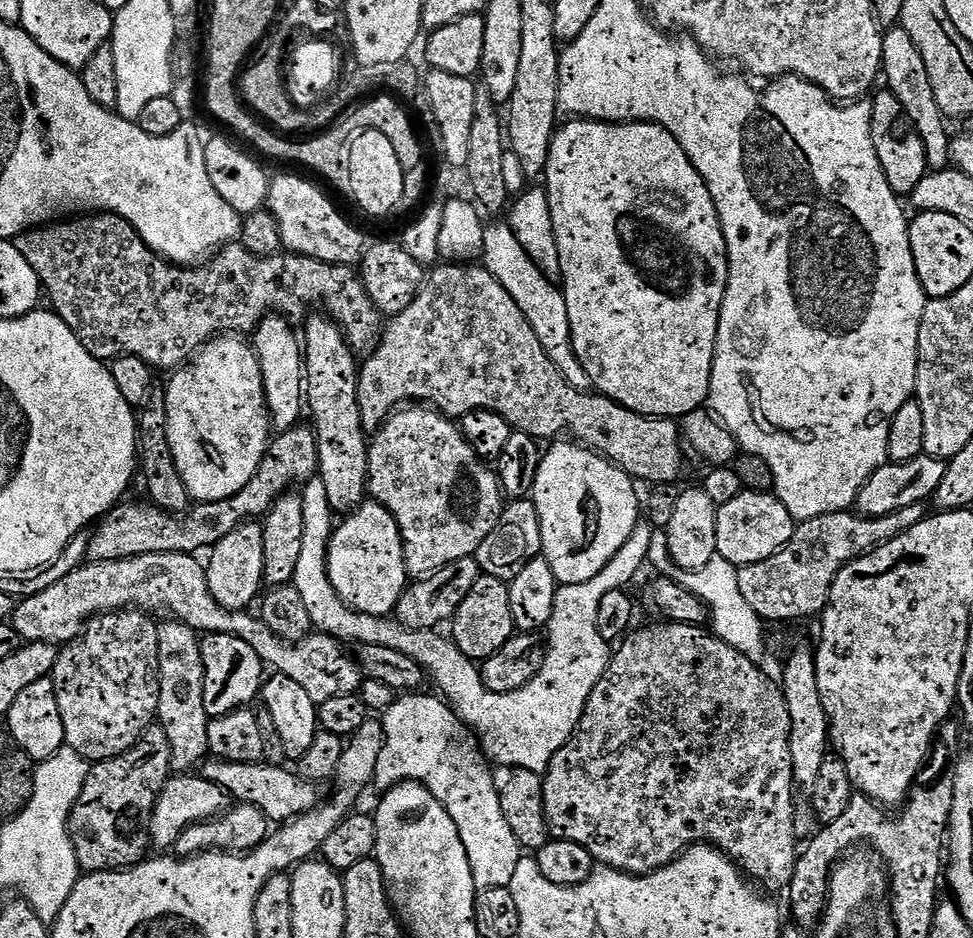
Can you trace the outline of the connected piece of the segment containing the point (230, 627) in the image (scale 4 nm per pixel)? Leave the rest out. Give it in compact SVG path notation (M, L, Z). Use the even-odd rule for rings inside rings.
M167 552L166 554L142 554L134 558L122 558L114 562L85 562L73 567L73 572L65 574L61 580L53 582L49 588L44 588L41 592L36 592L33 596L28 596L25 600L21 599L16 605L16 610L12 614L10 621L21 641L34 644L54 644L63 646L72 643L81 632L84 631L89 620L104 615L106 612L118 612L121 610L135 610L145 613L153 618L168 617L186 626L190 626L197 634L230 634L234 638L242 638L246 646L254 646L254 654L273 673L294 678L306 694L317 706L322 702L327 702L330 698L343 698L345 694L357 695L362 683L362 669L355 659L347 656L345 645L339 640L332 639L331 636L323 634L313 634L307 636L305 640L300 640L296 644L289 644L286 640L280 640L266 626L259 615L251 611L231 612L229 608L218 606L214 594L210 594L208 585L208 573L205 565L196 561L195 555L186 552Z

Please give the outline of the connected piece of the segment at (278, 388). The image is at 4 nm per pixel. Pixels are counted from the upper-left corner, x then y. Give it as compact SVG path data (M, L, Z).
M269 314L256 327L254 347L260 358L264 397L268 403L268 418L271 427L277 433L288 428L297 427L301 423L300 411L306 408L306 384L304 378L304 361L302 359L302 340L285 317Z

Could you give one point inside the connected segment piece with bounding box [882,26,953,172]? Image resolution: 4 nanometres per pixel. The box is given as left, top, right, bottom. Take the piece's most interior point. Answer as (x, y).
(903, 69)

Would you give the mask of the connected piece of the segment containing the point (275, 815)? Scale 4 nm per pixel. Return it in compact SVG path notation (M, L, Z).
M212 758L203 765L202 774L210 782L222 786L222 790L226 790L233 801L252 804L258 810L262 810L262 814L266 814L266 818L270 822L291 822L302 813L317 807L316 792L318 792L318 788L317 785L305 780L295 771L292 773L287 770L287 767L265 762L235 764Z

